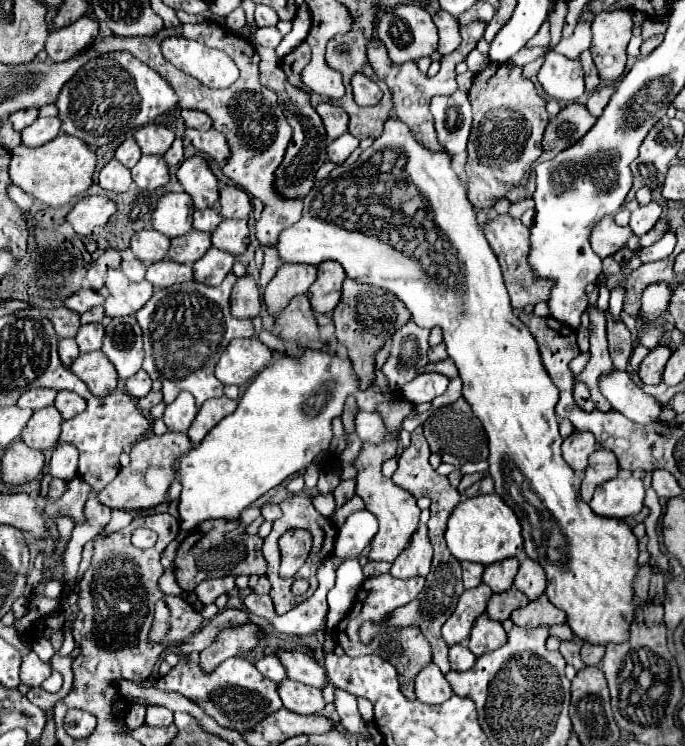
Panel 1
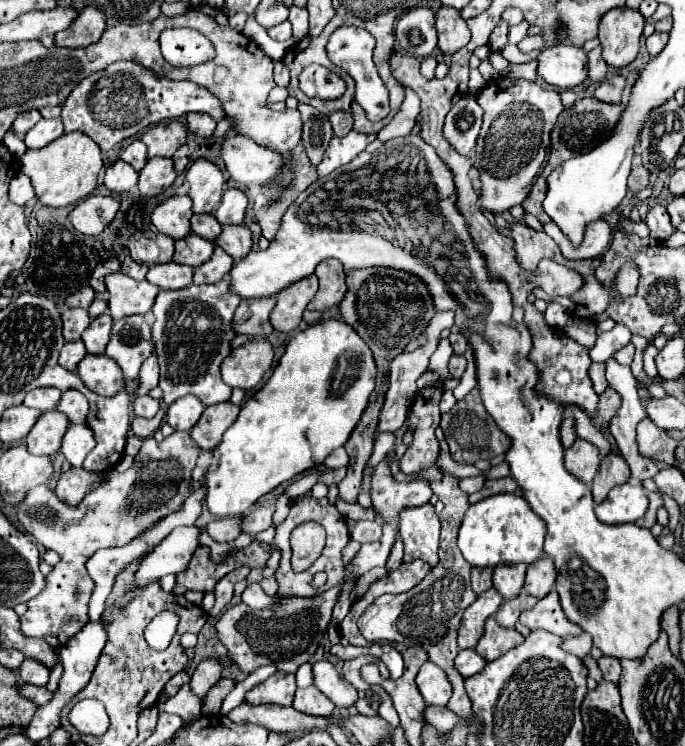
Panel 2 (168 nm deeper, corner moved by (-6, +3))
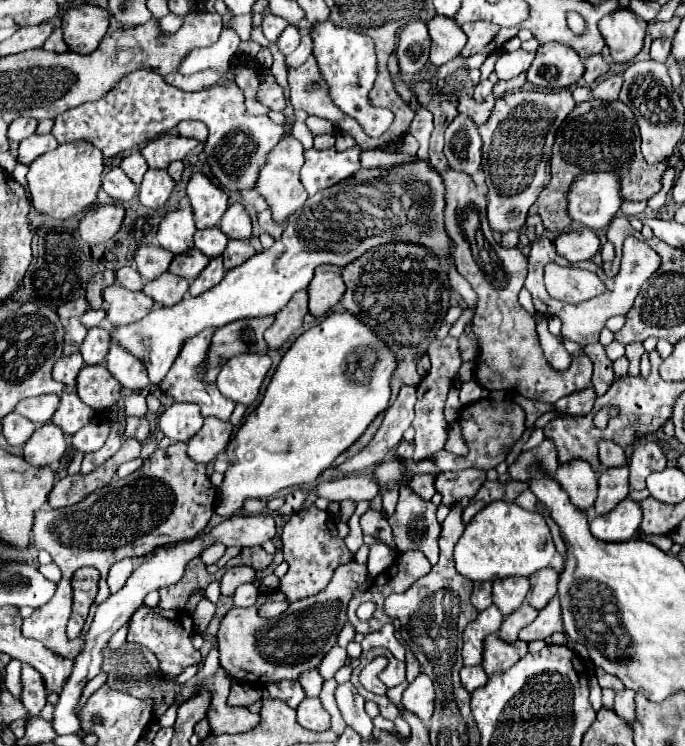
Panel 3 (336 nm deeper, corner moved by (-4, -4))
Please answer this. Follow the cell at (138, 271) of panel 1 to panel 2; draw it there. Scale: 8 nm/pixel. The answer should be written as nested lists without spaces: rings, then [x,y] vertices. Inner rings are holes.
[[[126,257],[122,261],[122,273],[126,273],[128,277],[136,279],[136,281],[144,281],[146,279],[146,273],[148,273],[148,265],[142,265],[142,263],[136,263],[132,257]]]

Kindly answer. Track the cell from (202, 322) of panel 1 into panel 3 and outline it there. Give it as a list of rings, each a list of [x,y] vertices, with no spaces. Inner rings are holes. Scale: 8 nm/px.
[[[204,330],[202,334],[190,338],[190,340],[182,346],[180,356],[176,358],[176,362],[174,362],[174,366],[170,368],[170,372],[166,374],[166,378],[160,382],[160,388],[162,388],[164,392],[168,392],[168,396],[172,396],[176,402],[194,402],[194,404],[198,404],[200,410],[202,410],[202,416],[214,416],[214,418],[218,418],[218,420],[228,422],[228,420],[230,420],[230,414],[232,414],[232,410],[234,410],[236,404],[234,404],[232,400],[224,398],[224,396],[218,392],[216,384],[206,384],[206,382],[202,380],[202,374],[204,374],[204,372],[200,372],[200,364],[204,364],[204,360],[206,360],[206,352],[208,352],[212,334],[214,334],[214,330]]]

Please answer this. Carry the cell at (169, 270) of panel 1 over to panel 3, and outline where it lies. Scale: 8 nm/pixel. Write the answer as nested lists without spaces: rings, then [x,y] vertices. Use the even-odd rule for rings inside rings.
[[[164,272],[160,278],[144,286],[144,294],[150,296],[154,302],[160,302],[162,306],[174,306],[186,296],[188,286],[190,286],[188,280],[174,276],[170,272]]]

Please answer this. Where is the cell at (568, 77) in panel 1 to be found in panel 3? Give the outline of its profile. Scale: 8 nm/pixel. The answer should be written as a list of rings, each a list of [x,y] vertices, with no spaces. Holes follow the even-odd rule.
[[[544,44],[538,48],[526,74],[528,82],[536,88],[566,88],[582,78],[584,62],[568,46]]]

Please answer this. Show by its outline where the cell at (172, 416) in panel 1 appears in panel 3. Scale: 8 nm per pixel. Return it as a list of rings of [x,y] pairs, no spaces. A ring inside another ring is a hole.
[[[184,402],[172,404],[158,418],[160,430],[172,442],[188,442],[202,428],[202,422],[204,418],[200,414],[200,408],[196,408],[196,404],[184,404]]]

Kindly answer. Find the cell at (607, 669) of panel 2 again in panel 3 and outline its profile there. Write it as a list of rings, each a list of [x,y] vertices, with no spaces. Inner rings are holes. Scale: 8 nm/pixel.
[[[622,690],[622,692],[616,692],[616,704],[614,704],[614,712],[618,716],[622,716],[626,720],[626,724],[632,728],[634,724],[634,712],[636,712],[636,706],[634,706],[634,692],[632,690]]]

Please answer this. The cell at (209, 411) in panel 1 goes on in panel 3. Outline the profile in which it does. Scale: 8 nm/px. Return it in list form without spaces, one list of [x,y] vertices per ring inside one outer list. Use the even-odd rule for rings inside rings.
[[[206,418],[200,432],[196,432],[196,436],[192,436],[188,442],[188,456],[194,462],[212,462],[228,446],[232,430],[234,426],[230,422]]]

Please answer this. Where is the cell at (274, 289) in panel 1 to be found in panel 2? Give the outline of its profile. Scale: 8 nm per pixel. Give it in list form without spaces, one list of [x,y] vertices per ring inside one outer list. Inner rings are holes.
[[[310,275],[302,281],[296,281],[294,285],[288,285],[282,289],[282,293],[276,293],[276,307],[272,309],[270,323],[276,331],[294,331],[300,321],[306,305],[312,301],[312,297],[318,291],[318,277]]]

